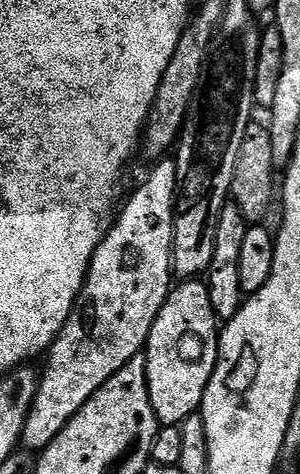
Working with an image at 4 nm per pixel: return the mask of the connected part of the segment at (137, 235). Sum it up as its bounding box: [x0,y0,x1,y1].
[20,158,178,453]

